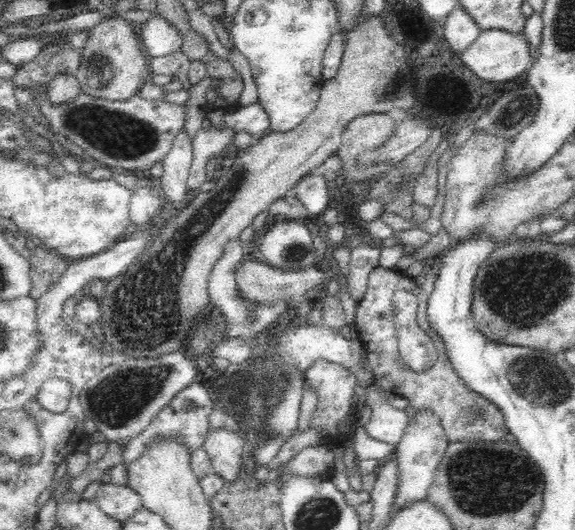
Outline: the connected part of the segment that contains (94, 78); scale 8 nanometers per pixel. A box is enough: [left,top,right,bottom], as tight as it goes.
[47,17,151,104]

